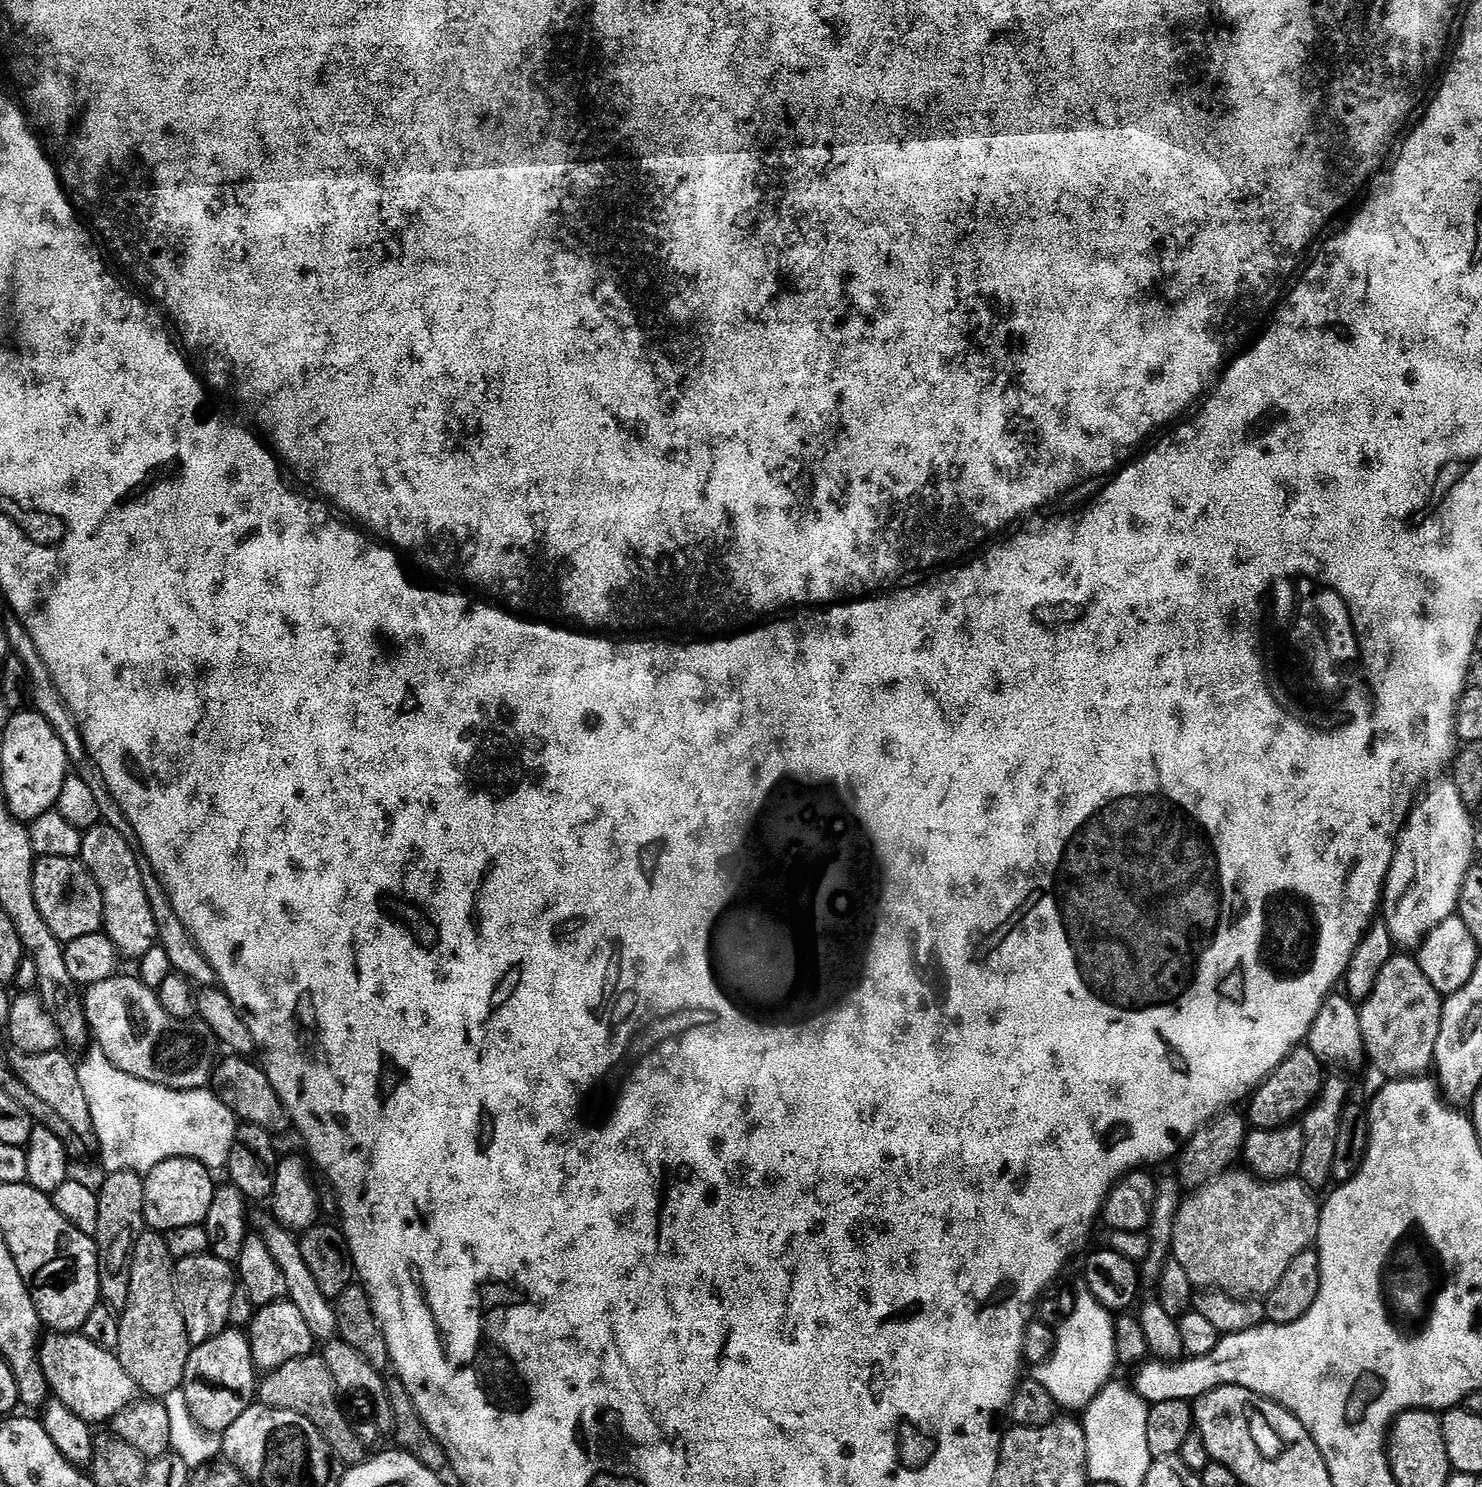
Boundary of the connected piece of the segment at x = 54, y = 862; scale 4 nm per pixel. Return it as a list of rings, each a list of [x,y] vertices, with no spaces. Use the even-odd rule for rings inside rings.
[[[39,857],[32,866],[34,902],[38,902],[38,914],[46,918],[46,926],[61,944],[74,942],[74,938],[86,938],[100,932],[104,926],[104,899],[92,871],[77,858]]]

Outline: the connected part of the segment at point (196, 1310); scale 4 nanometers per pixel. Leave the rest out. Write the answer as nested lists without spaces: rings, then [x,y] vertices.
[[[211,1254],[176,1261],[176,1299],[180,1301],[186,1334],[193,1346],[214,1338],[229,1327],[230,1298],[238,1287],[238,1276],[227,1260]]]

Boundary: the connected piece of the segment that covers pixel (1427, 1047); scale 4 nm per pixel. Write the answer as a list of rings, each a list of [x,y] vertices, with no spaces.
[[[1397,954],[1386,962],[1382,974],[1378,974],[1378,982],[1374,982],[1374,990],[1359,1005],[1362,1022],[1362,1038],[1364,1050],[1370,1064],[1373,1064],[1384,1078],[1420,1078],[1424,1072],[1433,1067],[1434,1046],[1438,1046],[1438,1030],[1442,1026],[1442,1010],[1444,1000],[1441,992],[1422,974],[1419,959]]]

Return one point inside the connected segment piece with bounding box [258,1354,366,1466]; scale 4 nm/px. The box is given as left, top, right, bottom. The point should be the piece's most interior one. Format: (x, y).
(306, 1386)

